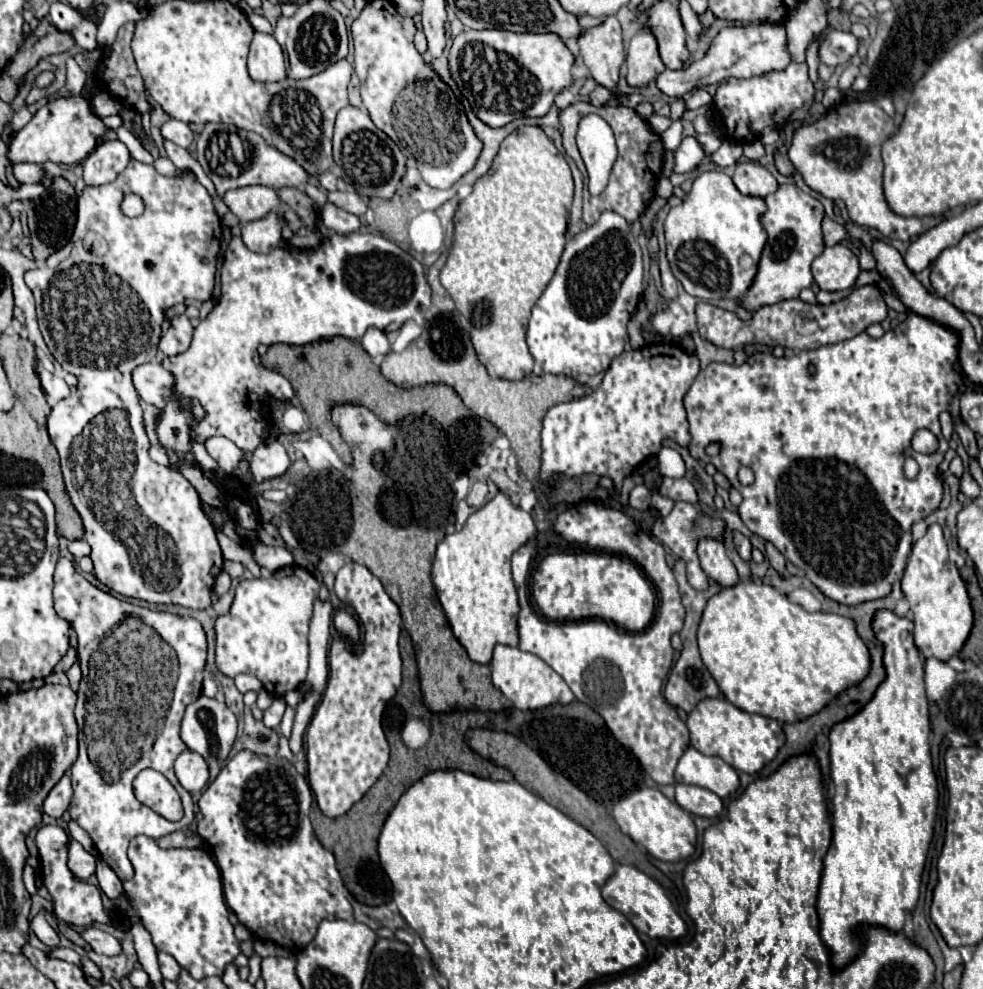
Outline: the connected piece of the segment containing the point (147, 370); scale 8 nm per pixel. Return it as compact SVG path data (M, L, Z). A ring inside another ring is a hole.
M146 362L136 366L132 372L132 382L138 396L144 402L154 404L156 408L164 408L166 400L174 394L172 392L174 378L158 362Z

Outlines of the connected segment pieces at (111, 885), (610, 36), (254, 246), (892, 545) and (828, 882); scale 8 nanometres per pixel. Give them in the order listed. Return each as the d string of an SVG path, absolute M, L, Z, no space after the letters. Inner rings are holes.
M96 858L96 876L98 876L100 890L102 890L110 900L118 900L118 898L124 896L124 886L122 886L120 878L118 878L116 872L112 872L112 868L108 868L108 864L104 864L100 858Z
M606 16L602 24L584 30L584 36L578 36L576 44L592 78L608 90L616 88L624 64L622 28L616 16Z
M272 212L262 220L252 220L242 226L242 240L248 250L252 252L272 252L282 240L280 236L280 220Z
M910 312L910 316L900 322L894 330L888 330L882 338L870 338L866 332L838 342L838 344L830 344L830 346L822 346L818 350L804 350L792 358L776 358L770 352L758 352L752 354L744 364L736 366L736 364L710 364L704 370L700 370L700 374L696 376L694 384L690 386L690 390L684 396L684 408L686 408L686 416L688 416L688 424L690 424L690 456L702 462L710 462L716 466L718 472L722 472L730 484L742 494L742 504L738 506L738 514L744 520L744 524L752 530L758 532L756 536L772 542L786 560L790 560L796 568L800 568L808 580L812 584L816 584L820 588L820 592L824 592L824 596L840 602L840 604L860 604L866 600L874 600L874 598L884 598L892 584L896 580L900 580L904 568L906 568L906 558L912 550L912 522L926 518L930 512L934 512L942 500L942 480L938 480L936 470L938 464L944 458L944 452L948 450L948 440L942 436L940 432L940 422L938 422L938 414L950 408L952 398L960 392L960 386L964 382L964 376L954 368L954 362L958 362L958 348L960 348L960 334L940 322L928 320L924 316L918 316L914 312ZM814 364L816 366L816 374L808 376L806 366ZM920 428L928 428L940 442L938 450L932 454L920 454L914 452L910 448L910 440L912 434ZM708 444L720 444L720 454L716 456L708 456L704 452L704 448ZM904 454L912 456L918 466L920 472L914 480L908 480L904 476ZM742 466L752 468L756 480L752 486L740 486L738 482L738 470Z
M880 610L872 618L872 630L882 644L882 664L886 670L884 682L876 688L872 700L854 716L838 722L830 730L830 778L834 784L832 796L832 846L824 858L818 916L820 936L832 950L834 966L846 966L858 952L856 928L860 924L876 924L894 932L902 930L906 910L912 910L918 900L920 874L926 860L926 850L932 838L938 790L930 760L930 712L924 688L924 662L912 640L912 620L896 616L892 610Z

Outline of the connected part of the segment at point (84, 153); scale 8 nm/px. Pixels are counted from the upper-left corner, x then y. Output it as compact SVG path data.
M62 96L54 98L48 104L44 104L32 120L14 134L12 142L8 144L8 158L12 164L16 162L34 162L34 164L46 164L46 162L56 162L56 164L80 164L82 160L88 158L90 152L94 152L96 144L106 136L108 128L92 112L92 104L84 96Z

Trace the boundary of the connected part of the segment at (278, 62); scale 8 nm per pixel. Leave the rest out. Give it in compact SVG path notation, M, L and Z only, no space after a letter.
M254 32L248 54L248 72L258 82L278 82L286 78L286 60L272 34Z

